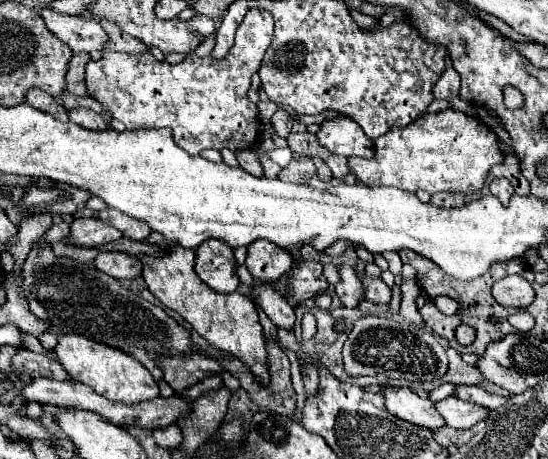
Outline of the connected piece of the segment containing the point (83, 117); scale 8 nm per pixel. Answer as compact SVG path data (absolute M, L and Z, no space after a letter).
M72 109L70 111L70 121L78 123L78 125L82 125L86 129L92 129L92 131L106 131L108 129L106 121L98 113L94 113L90 109Z

